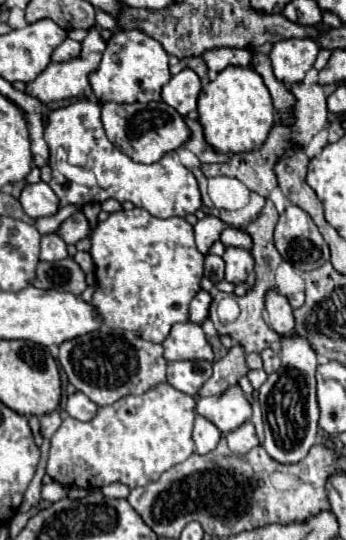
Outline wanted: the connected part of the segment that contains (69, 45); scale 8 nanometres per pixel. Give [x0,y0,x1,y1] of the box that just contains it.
[51,39,81,61]

